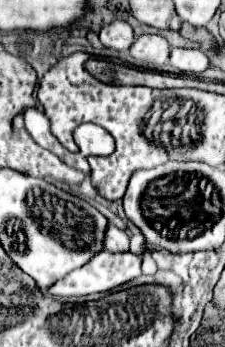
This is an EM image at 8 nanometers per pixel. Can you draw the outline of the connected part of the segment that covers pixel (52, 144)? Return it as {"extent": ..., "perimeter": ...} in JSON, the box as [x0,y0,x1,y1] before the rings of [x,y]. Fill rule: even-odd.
{"extent":[24,110,90,174],"perimeter":[[[26,110],[24,114],[24,122],[26,122],[26,130],[30,132],[30,136],[36,140],[38,146],[50,150],[52,154],[56,154],[64,164],[72,166],[72,168],[78,168],[80,172],[84,174],[90,174],[88,170],[88,162],[84,160],[84,156],[74,156],[72,152],[68,152],[60,142],[58,138],[50,132],[50,122],[48,118],[44,116],[42,110]]]}

